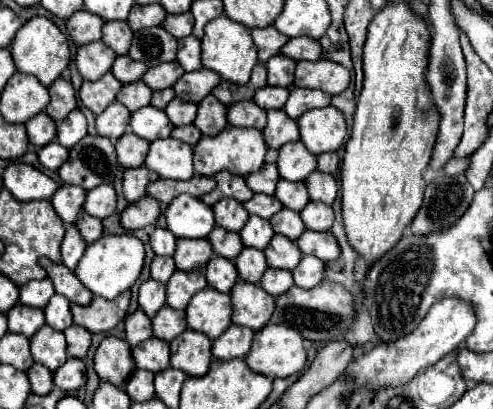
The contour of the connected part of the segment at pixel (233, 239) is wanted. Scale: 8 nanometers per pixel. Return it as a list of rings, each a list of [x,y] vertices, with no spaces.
[[[215,226],[213,232],[211,232],[207,238],[211,240],[215,254],[227,256],[229,260],[235,260],[235,258],[239,256],[239,252],[243,250],[241,236],[239,236],[237,232],[229,232],[229,230],[219,228],[219,226]]]

